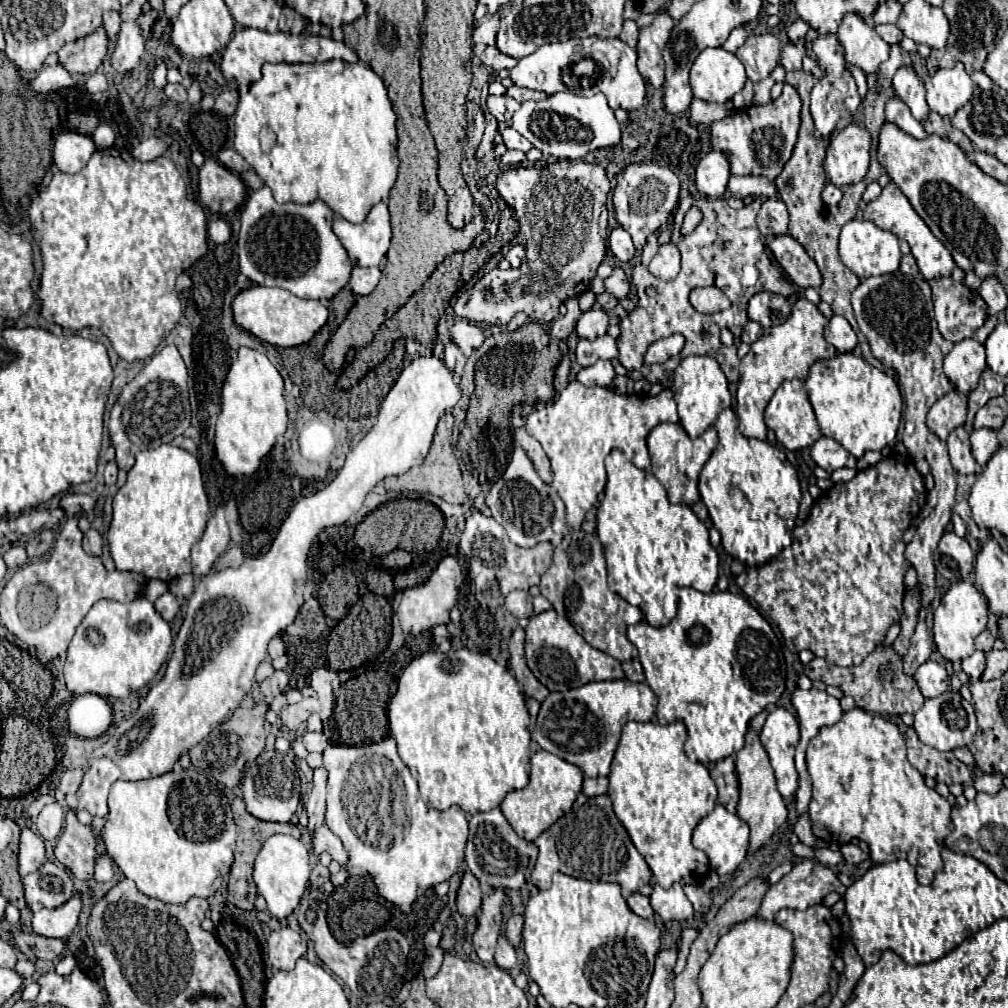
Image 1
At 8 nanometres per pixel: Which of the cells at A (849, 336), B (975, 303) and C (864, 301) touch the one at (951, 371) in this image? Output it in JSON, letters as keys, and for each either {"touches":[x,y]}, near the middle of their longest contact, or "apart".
{"A":"apart","B":{"touches":[962,339]},"C":{"touches":[944,371]}}

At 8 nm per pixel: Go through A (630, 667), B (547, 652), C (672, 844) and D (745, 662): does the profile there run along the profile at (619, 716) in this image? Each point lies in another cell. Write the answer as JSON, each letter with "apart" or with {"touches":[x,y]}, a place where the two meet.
{"A":{"touches":[633,681]},"B":{"touches":[586,683]},"C":{"touches":[620,737]},"D":{"touches":[656,698]}}

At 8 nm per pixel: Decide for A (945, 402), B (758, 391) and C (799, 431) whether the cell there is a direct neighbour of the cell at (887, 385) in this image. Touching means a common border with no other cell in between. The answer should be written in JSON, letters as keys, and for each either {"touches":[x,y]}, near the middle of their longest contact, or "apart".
{"A":"apart","B":{"touches":[819,360]},"C":{"touches":[812,408]}}

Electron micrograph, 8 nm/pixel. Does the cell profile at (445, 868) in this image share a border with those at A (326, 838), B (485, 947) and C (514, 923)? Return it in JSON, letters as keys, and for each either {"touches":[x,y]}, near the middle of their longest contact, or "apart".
{"A":{"touches":[340,842]},"B":"apart","C":"apart"}

